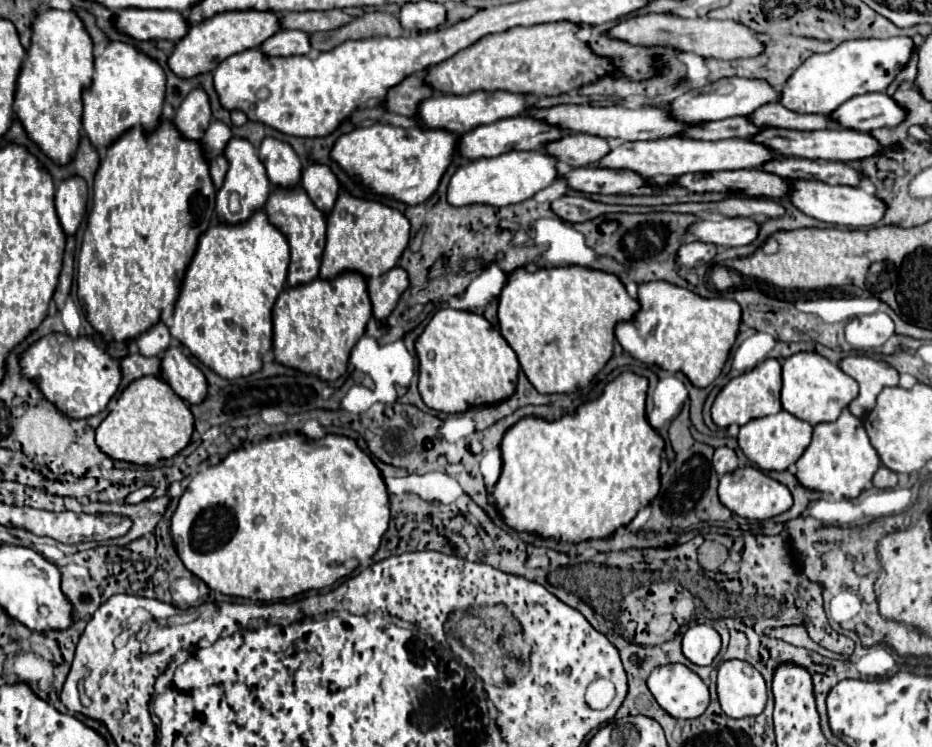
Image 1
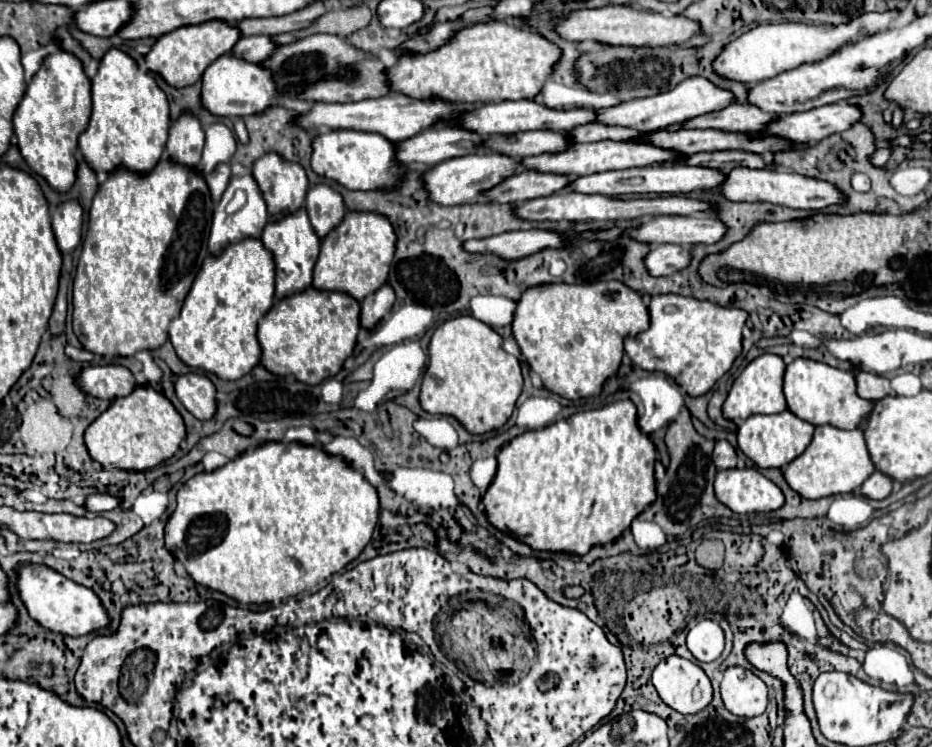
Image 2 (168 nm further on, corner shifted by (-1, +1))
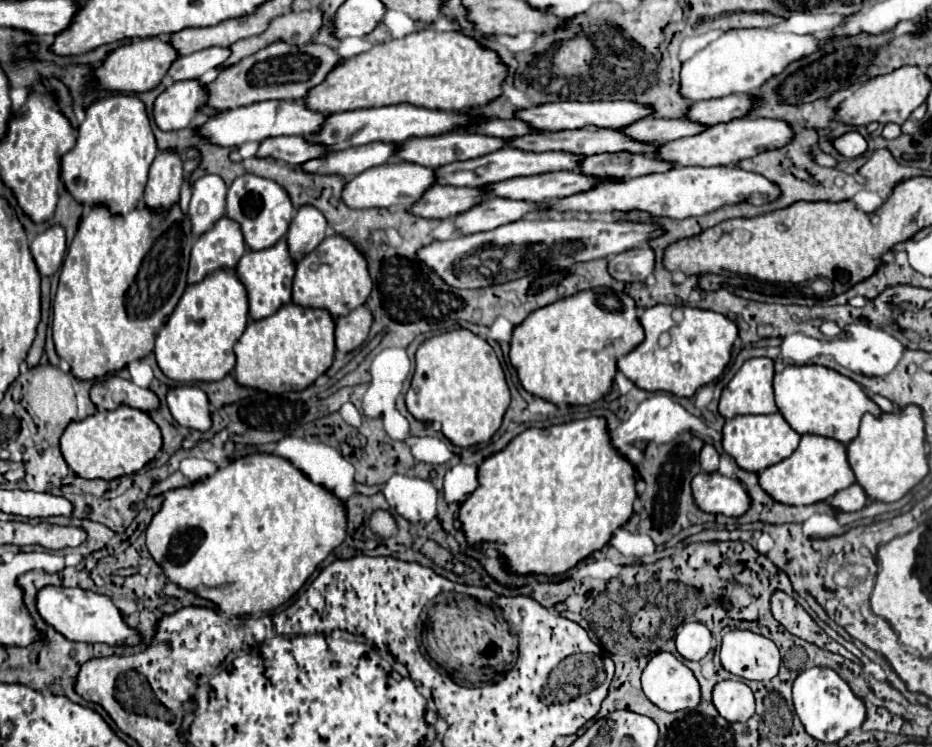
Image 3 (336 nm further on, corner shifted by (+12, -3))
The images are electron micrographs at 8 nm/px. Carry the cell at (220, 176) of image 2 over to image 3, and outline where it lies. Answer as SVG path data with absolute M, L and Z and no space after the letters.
M204 175L192 187L192 201L190 201L190 223L194 237L204 235L212 225L224 217L226 207L226 185L222 177Z

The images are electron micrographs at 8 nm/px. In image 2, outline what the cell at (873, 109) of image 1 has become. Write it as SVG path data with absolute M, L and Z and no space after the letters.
M839 101L837 105L823 105L805 113L781 117L781 125L765 129L767 135L779 135L797 143L817 143L833 133L845 131L863 119L859 105Z

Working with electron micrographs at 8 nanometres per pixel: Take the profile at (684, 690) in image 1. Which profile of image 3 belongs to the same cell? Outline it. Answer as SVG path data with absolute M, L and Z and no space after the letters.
M656 653L648 661L642 673L642 689L664 711L694 709L700 703L700 685L694 673L672 653Z

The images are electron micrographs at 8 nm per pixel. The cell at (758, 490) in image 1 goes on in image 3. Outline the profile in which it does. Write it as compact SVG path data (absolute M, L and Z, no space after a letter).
M698 473L692 483L692 497L700 511L740 517L748 511L748 493L740 481L720 473Z

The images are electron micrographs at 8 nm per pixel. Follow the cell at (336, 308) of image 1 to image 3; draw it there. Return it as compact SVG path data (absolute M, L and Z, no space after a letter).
M294 303L282 305L274 315L250 321L234 345L234 379L242 387L260 389L272 395L304 391L334 361L334 319L324 309L306 309Z

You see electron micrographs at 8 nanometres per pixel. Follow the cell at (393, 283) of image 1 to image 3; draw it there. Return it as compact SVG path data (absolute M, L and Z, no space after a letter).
M362 305L352 313L348 313L346 317L338 317L334 323L336 323L334 329L336 349L340 353L350 353L366 341L372 325L372 313L368 313L368 307Z

